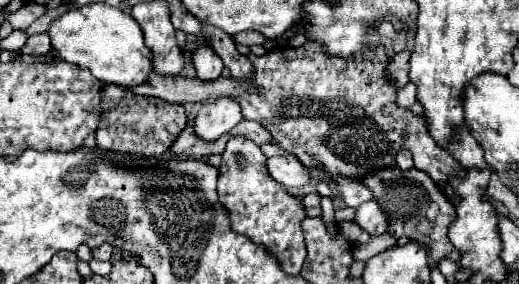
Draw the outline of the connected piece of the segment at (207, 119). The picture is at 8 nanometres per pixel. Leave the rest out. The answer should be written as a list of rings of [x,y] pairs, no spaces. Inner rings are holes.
[[[219,99],[205,103],[195,117],[193,133],[205,141],[217,141],[221,135],[229,133],[243,119],[239,103],[231,99]]]

